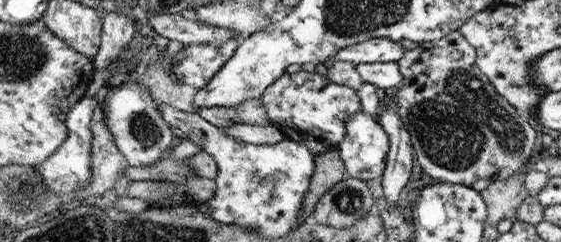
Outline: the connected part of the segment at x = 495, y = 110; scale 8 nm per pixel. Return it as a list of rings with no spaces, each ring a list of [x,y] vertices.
[[[455,30],[437,41],[419,42],[419,46],[404,53],[398,64],[405,77],[405,81],[402,81],[399,87],[397,87],[398,90],[395,91],[391,102],[398,107],[396,112],[401,121],[403,121],[405,129],[409,132],[410,139],[413,141],[415,156],[423,171],[431,177],[439,179],[442,183],[461,183],[481,192],[482,189],[489,187],[495,180],[504,180],[506,177],[511,177],[513,174],[525,172],[529,169],[530,164],[527,159],[530,158],[536,137],[539,136],[537,135],[536,128],[528,122],[527,117],[521,111],[515,109],[504,97],[501,97],[495,91],[490,79],[478,68],[475,48],[466,40],[462,32]]]

